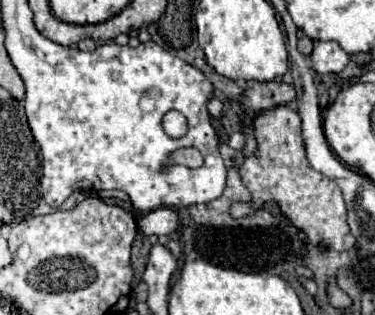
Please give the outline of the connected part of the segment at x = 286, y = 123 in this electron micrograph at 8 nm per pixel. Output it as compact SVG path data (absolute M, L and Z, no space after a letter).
M276 107L260 113L254 119L254 135L258 141L258 155L246 157L240 167L242 183L248 189L248 171L252 173L252 205L246 201L236 201L230 207L230 217L242 219L262 208L264 201L276 201L282 213L292 221L296 229L302 229L308 241L316 247L326 247L334 251L346 251L354 245L346 223L346 205L342 191L322 173L314 171L306 159L304 139L302 139L302 119L292 107Z

